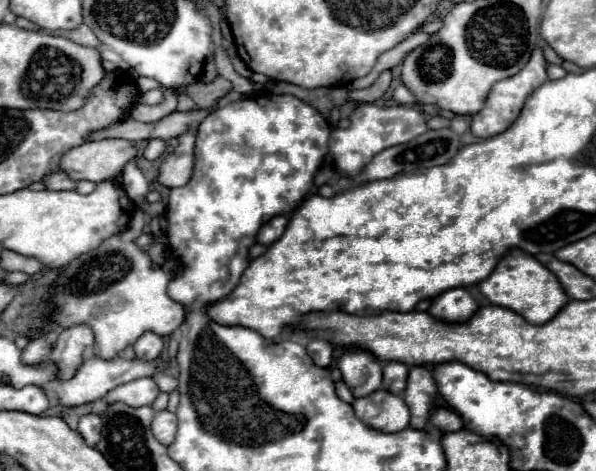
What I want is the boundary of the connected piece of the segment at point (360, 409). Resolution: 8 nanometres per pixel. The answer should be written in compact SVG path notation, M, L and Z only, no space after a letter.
M378 389L372 395L356 399L352 407L356 417L364 425L382 433L404 431L410 423L408 405L404 405L404 399L384 389Z

